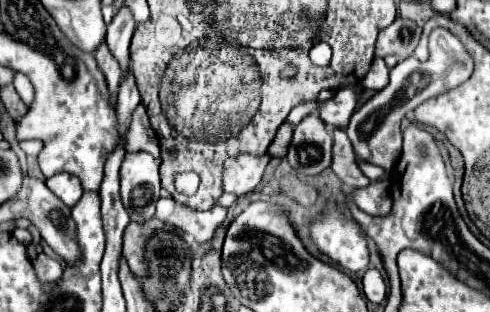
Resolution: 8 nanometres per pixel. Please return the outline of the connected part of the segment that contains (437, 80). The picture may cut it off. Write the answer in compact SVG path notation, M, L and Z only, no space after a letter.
M434 29L430 35L430 59L426 63L416 57L408 57L400 61L394 69L390 69L390 83L378 91L372 99L368 99L350 119L346 129L348 139L352 141L356 161L366 161L380 167L390 167L400 159L402 153L402 131L400 121L406 113L416 109L420 103L430 99L432 95L440 95L452 87L464 83L474 69L474 61L452 33L446 29Z

